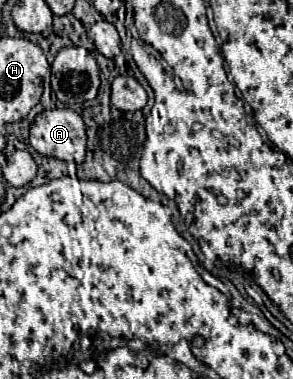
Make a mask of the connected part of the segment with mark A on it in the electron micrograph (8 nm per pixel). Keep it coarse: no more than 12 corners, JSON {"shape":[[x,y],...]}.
{"shape":[[71,108],[39,112],[29,144],[83,162],[85,124]]}

